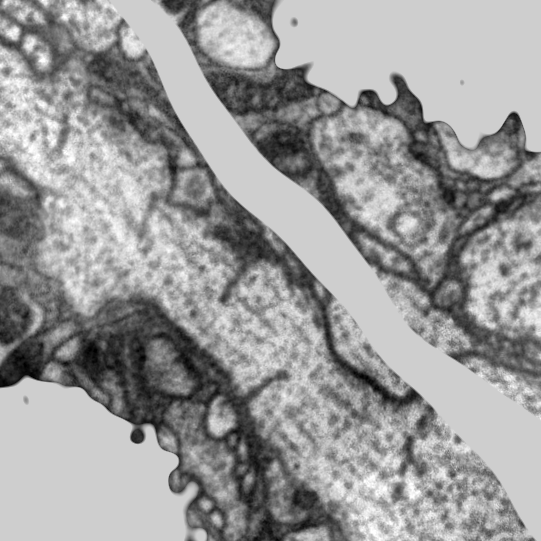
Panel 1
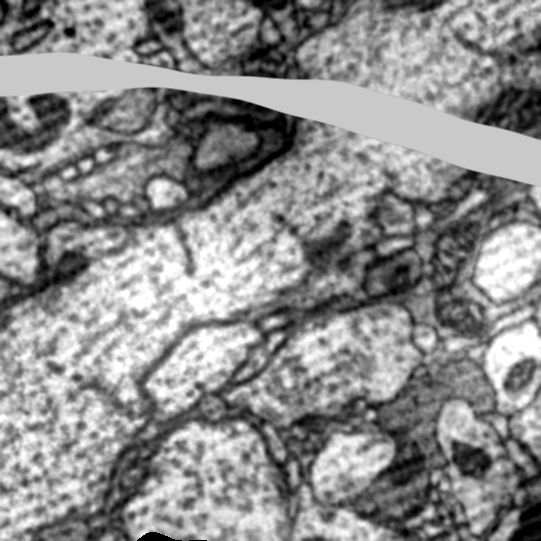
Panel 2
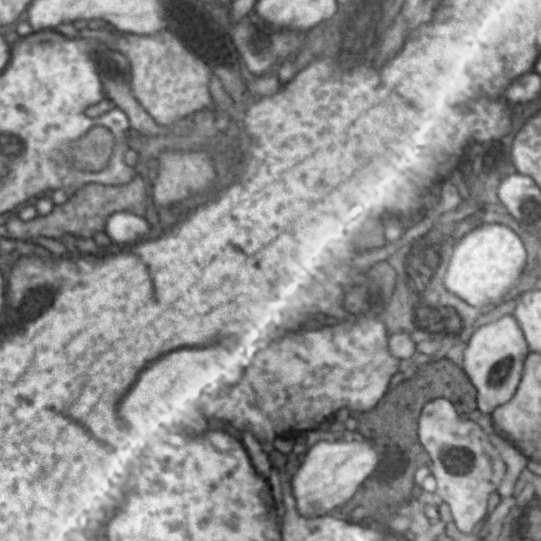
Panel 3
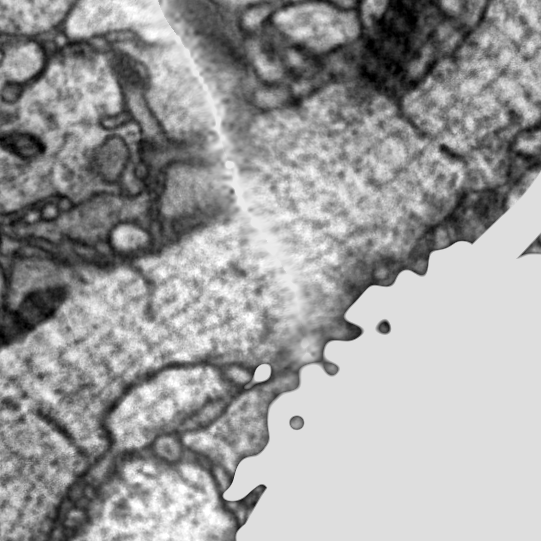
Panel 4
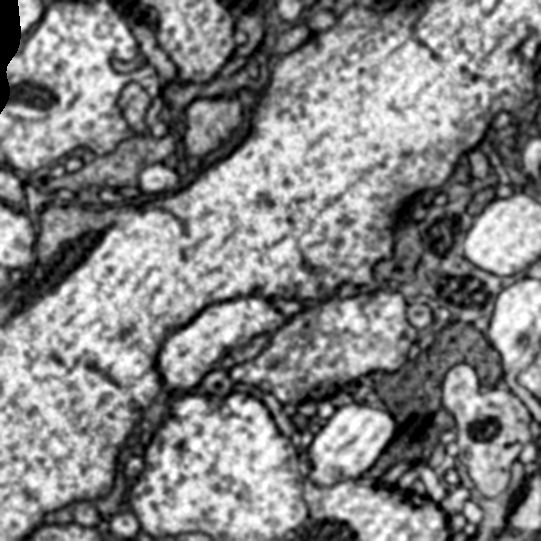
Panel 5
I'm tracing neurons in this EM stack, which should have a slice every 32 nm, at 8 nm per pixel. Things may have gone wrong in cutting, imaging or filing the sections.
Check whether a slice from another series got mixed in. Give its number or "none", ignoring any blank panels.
none

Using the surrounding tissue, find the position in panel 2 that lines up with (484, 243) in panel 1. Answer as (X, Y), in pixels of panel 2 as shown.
(251, 447)

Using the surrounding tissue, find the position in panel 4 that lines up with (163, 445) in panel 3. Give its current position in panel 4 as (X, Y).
(135, 474)

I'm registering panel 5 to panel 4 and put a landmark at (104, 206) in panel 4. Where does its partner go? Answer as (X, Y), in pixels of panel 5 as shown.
(130, 152)

